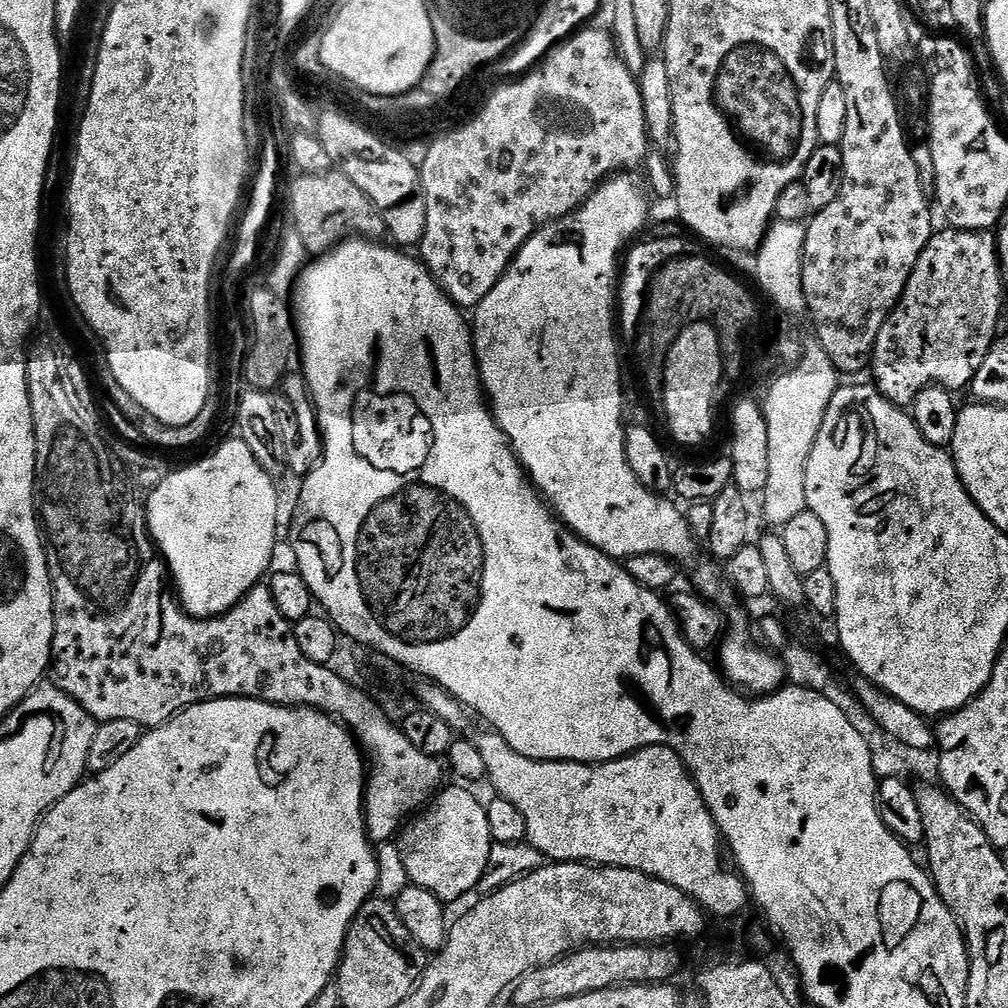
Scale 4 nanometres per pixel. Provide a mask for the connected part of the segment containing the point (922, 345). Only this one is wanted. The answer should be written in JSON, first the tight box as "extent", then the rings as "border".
{"extent":[870,226,1006,406],"border":[[[951,226],[945,227],[945,229],[945,232],[940,232],[940,230],[933,231],[930,242],[922,250],[922,254],[906,282],[906,290],[902,294],[902,298],[894,306],[892,313],[886,318],[882,330],[878,330],[876,344],[870,353],[870,373],[872,372],[873,378],[871,377],[871,379],[874,381],[874,386],[887,400],[901,406],[911,406],[918,393],[933,386],[949,390],[957,390],[956,388],[967,389],[972,383],[974,374],[978,374],[978,366],[982,366],[986,354],[991,350],[992,345],[995,344],[998,335],[996,327],[1000,324],[1000,311],[1004,308],[1006,281],[1000,276],[1000,259],[996,253],[996,232],[992,230],[971,232],[970,230],[958,230]]]}

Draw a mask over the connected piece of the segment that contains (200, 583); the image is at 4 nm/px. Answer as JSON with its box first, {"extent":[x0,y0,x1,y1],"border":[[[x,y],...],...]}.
{"extent":[146,438,280,618],"border":[[[239,438],[228,440],[213,456],[208,456],[205,460],[200,460],[197,464],[192,464],[189,468],[180,468],[177,472],[172,472],[163,477],[163,480],[155,488],[151,489],[149,500],[146,500],[146,515],[148,518],[148,531],[152,534],[152,539],[164,561],[168,566],[171,583],[178,593],[178,599],[185,612],[191,616],[207,618],[209,616],[221,616],[223,612],[229,612],[231,608],[244,597],[251,588],[255,588],[269,575],[273,567],[272,555],[276,552],[276,523],[280,520],[280,496],[276,493],[277,481],[250,454],[250,446]]]}

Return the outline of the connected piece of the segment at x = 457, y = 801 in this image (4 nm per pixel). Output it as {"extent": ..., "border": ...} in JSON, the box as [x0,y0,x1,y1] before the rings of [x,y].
{"extent":[398,787,494,902],"border":[[[445,787],[398,836],[407,879],[445,902],[460,900],[479,885],[494,843],[482,800],[480,804],[471,787],[460,787]]]}

